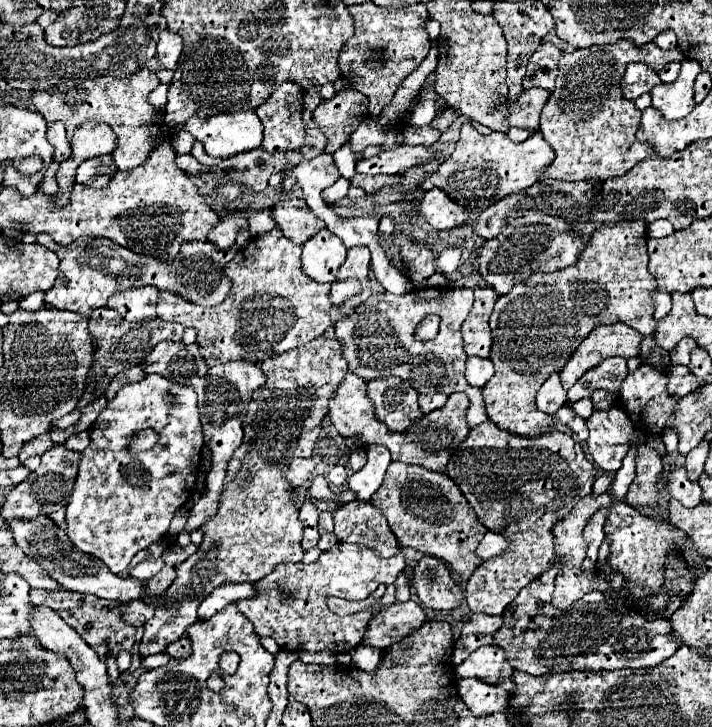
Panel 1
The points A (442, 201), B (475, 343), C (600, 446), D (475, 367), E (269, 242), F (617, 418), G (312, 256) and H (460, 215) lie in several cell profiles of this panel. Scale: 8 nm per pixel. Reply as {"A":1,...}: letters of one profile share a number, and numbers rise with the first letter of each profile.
{"A":1,"B":2,"C":3,"D":4,"E":5,"F":3,"G":6,"H":1}

